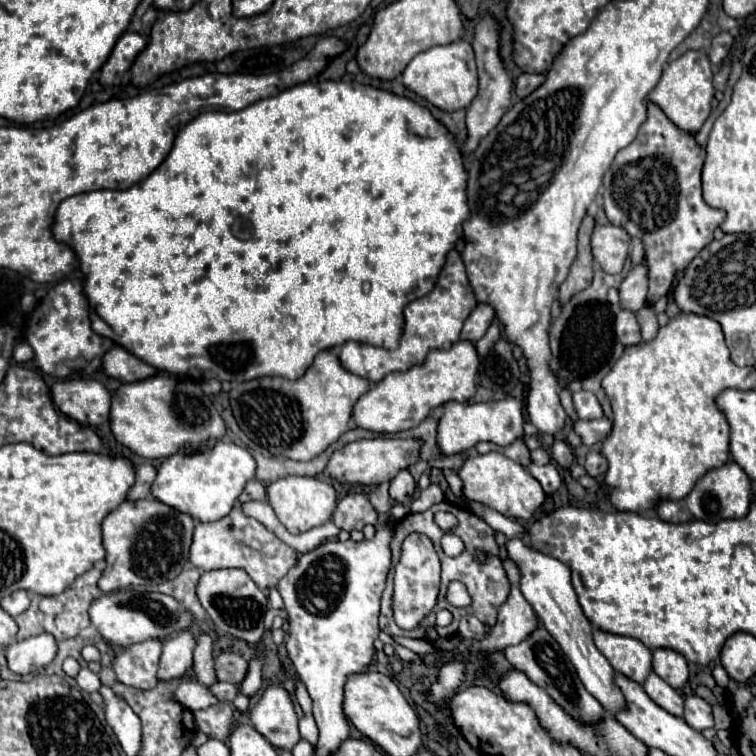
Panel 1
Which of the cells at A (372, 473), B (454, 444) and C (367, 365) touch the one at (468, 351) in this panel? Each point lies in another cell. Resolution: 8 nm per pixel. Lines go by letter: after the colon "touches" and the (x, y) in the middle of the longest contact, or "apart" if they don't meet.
A: touches (386, 435)
B: touches (455, 401)
C: touches (415, 364)

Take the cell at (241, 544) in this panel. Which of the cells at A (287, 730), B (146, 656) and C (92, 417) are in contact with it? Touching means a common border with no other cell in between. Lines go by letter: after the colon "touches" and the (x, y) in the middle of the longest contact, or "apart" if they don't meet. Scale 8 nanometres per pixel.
A: apart
B: apart
C: apart

